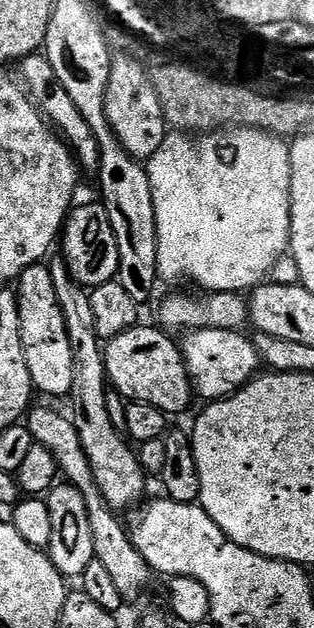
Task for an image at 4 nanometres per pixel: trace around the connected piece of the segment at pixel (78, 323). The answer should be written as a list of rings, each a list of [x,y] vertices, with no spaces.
[[[56,259],[55,262],[50,262],[49,268],[53,287],[57,293],[57,303],[63,312],[69,347],[73,351],[73,387],[69,394],[71,422],[81,439],[81,447],[85,447],[93,479],[101,489],[101,495],[107,506],[116,511],[127,509],[130,505],[138,506],[144,500],[143,488],[146,487],[148,478],[143,472],[143,466],[139,464],[136,450],[128,444],[124,434],[113,427],[109,419],[107,406],[109,385],[103,362],[101,339],[97,335],[97,327],[93,327],[91,298],[88,290],[71,276],[62,260]]]

